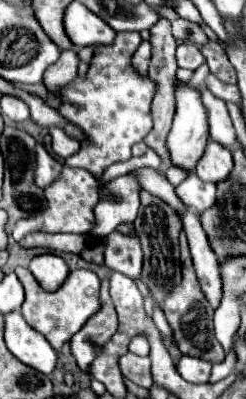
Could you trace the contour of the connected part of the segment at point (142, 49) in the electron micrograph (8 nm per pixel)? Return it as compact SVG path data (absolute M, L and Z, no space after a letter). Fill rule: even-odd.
M143 41L139 45L139 49L135 51L135 55L133 55L133 67L141 75L146 75L149 69L149 61L151 61L151 43L149 41Z

